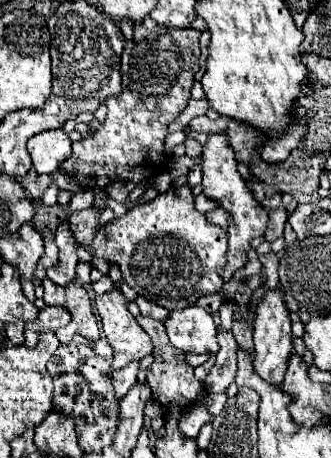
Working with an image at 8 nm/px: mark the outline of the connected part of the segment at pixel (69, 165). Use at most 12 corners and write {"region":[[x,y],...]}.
{"region":[[145,17],[121,57],[123,93],[73,143],[81,187],[163,171],[191,99],[197,29]]}

